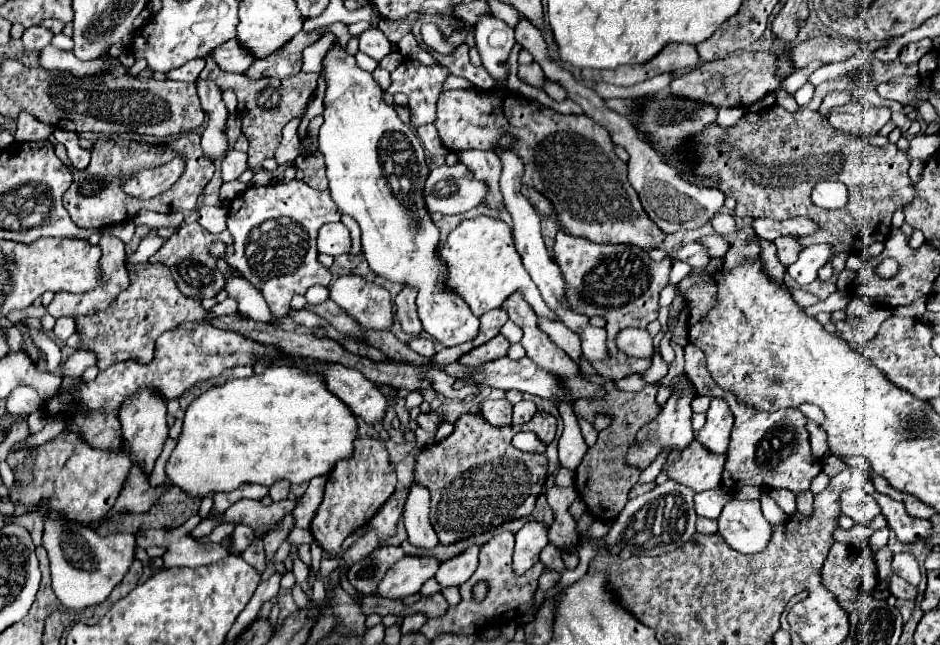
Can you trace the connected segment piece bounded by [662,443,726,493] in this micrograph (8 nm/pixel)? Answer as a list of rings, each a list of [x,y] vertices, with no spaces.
[[[690,443],[686,453],[682,451],[682,455],[672,463],[666,461],[662,469],[666,471],[668,479],[674,479],[676,483],[690,487],[694,493],[700,493],[720,485],[724,461],[724,455],[708,455],[698,447],[698,443]]]

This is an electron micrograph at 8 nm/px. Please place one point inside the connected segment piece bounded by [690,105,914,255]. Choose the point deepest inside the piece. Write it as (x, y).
(769, 162)

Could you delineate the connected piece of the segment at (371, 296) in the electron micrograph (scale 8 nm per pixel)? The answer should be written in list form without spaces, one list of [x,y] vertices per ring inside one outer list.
[[[344,275],[330,287],[330,299],[352,315],[362,329],[390,329],[392,301],[380,285],[370,285],[362,277]]]

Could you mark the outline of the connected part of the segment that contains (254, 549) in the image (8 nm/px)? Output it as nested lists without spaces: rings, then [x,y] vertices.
[[[256,539],[250,543],[250,547],[242,553],[242,559],[246,563],[250,563],[256,571],[264,573],[264,565],[266,565],[266,559],[264,559],[264,547],[262,547],[262,541]]]

